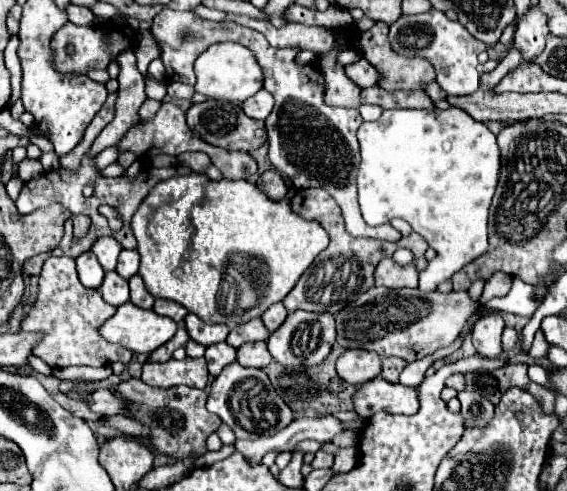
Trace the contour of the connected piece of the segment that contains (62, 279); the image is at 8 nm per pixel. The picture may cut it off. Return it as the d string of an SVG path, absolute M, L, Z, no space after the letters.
M49 256L39 276L39 296L35 308L21 322L21 330L43 332L47 338L35 346L35 356L51 368L67 366L107 366L113 362L129 364L133 352L117 344L109 344L97 334L97 328L115 314L115 308L105 304L97 290L85 288L75 270L75 260L69 256Z

